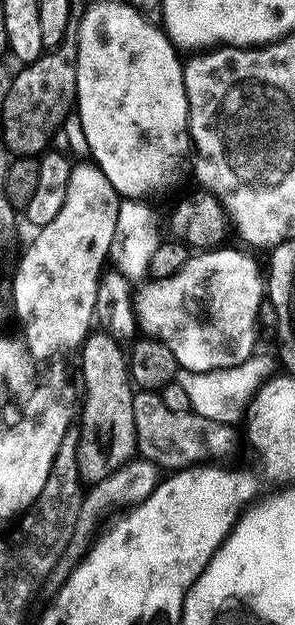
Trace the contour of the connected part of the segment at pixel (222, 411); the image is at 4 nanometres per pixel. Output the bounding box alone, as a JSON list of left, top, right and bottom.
[177,354,277,424]

